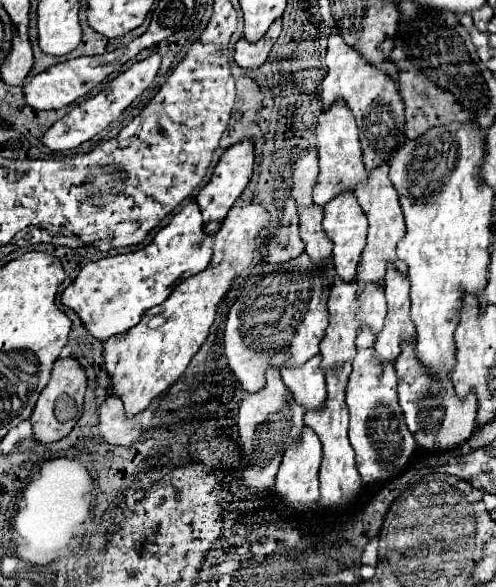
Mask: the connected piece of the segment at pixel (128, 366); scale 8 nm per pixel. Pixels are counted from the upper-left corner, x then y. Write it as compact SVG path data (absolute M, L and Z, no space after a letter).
M249 204L249 206L243 206L243 208L233 206L229 210L227 218L223 220L223 226L219 228L219 232L213 238L213 258L211 258L209 266L203 272L195 274L193 278L187 278L187 280L179 282L175 286L175 290L171 292L171 296L167 298L167 304L163 302L163 304L147 310L143 314L141 322L137 326L133 326L129 332L113 336L113 338L103 342L105 368L107 368L109 378L111 378L109 394L117 396L125 404L127 418L133 418L133 416L141 414L143 410L147 410L151 400L161 396L169 386L173 386L181 378L181 374L189 366L191 358L197 354L197 350L205 342L205 338L209 334L209 326L215 320L217 306L223 300L223 296L227 294L233 278L237 278L251 264L253 252L255 252L255 236L263 226L267 226L267 222L269 222L269 214L265 212L265 208L261 204Z

